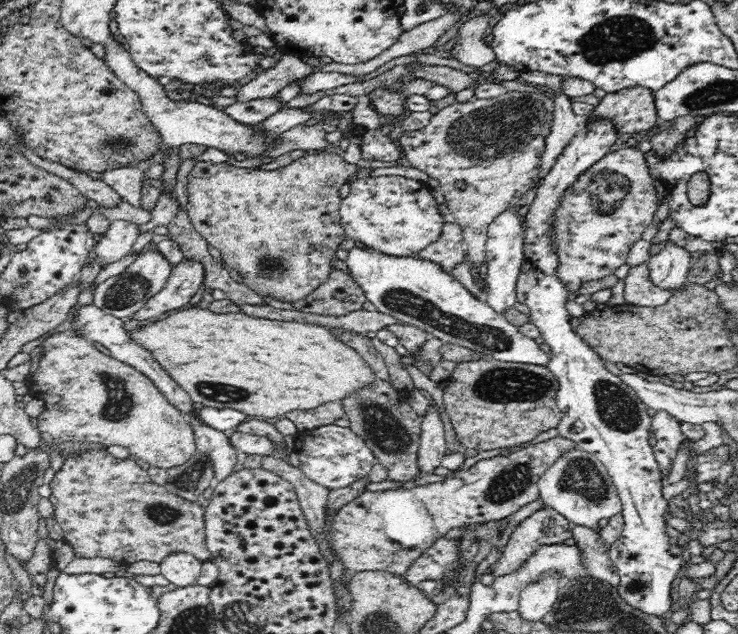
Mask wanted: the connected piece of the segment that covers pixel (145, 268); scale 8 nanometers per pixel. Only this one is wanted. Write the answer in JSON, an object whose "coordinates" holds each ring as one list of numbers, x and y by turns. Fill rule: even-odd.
{"coordinates":[[148,247,122,274,112,276,96,287,93,305,118,319,132,317,135,312,138,312,139,306,144,307,148,299,161,292,171,276,172,269,172,265,161,252]]}

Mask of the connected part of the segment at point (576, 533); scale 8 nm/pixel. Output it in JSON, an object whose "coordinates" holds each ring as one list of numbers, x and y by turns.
{"coordinates":[[575,525,571,530,576,547,582,551,582,562,586,574,617,587,620,582,617,568,609,556,609,544,600,534,585,526]]}

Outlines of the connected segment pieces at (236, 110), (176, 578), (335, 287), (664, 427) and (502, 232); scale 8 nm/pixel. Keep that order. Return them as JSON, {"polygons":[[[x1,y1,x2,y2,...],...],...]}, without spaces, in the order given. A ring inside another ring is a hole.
{"polygons":[[[270,96,270,98,248,100,248,102,236,102,224,107,223,111,242,124,258,124,278,112,283,104,284,102]],[[176,552,166,556,159,562,161,576,170,584,182,588,197,584,197,578,201,573,203,561,186,552]],[[334,269,328,282,290,306,294,311,307,314,345,316,363,309,366,301,364,291,358,287,358,283,350,274]],[[666,411,653,412,652,418,651,430,656,438,653,454,658,461,658,468,662,471,662,480,665,482,672,468,672,460,676,458,676,452,684,442,685,436,682,434,680,422]],[[520,206,510,207,501,212,488,225,486,241,486,260,488,276,486,276,486,292,483,299,496,313,504,315,509,309,514,308,517,302,516,284,524,264,524,228,522,219,518,215]]]}

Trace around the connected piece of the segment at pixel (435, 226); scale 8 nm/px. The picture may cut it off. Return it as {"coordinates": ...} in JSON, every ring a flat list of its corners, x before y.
{"coordinates":[[365,173,347,184,339,213,348,238,390,256,414,257,442,234,445,222,438,205,432,188,424,182,397,175,369,177]]}

